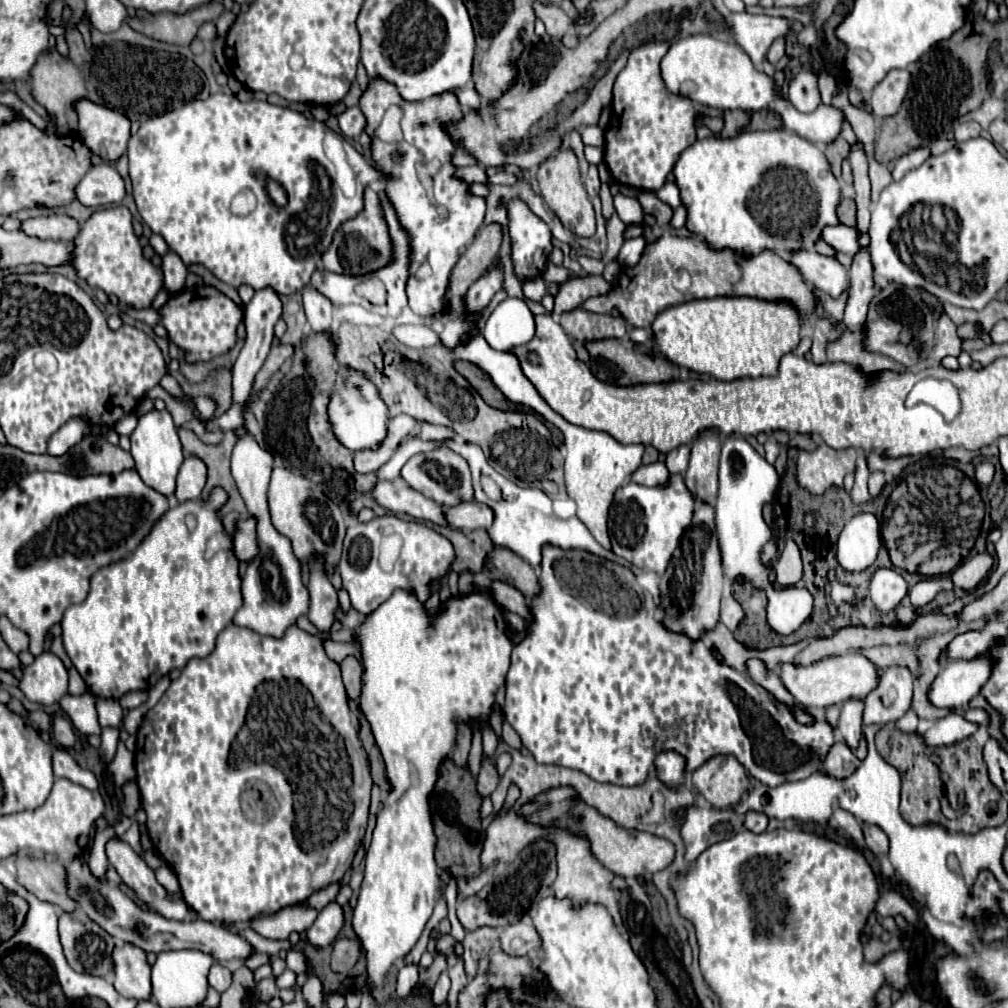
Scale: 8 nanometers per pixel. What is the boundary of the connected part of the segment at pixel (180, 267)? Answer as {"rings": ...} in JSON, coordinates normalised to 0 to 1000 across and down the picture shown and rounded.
{"rings":[[[166,249],[162,253],[162,275],[164,275],[164,285],[170,289],[170,291],[176,291],[184,285],[184,275],[186,275],[186,265],[182,263],[182,259],[178,257],[176,251],[172,249]]]}

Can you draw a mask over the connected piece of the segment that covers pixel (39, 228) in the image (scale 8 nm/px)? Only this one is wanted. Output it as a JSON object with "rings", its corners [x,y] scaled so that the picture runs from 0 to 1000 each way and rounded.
{"rings":[[[49,213],[49,215],[35,215],[23,219],[21,225],[27,233],[39,237],[55,237],[55,239],[68,239],[74,237],[78,231],[78,219],[68,213]]]}

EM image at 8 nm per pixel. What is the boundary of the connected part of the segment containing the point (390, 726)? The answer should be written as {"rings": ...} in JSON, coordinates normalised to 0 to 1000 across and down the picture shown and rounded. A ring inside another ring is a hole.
{"rings":[[[394,584],[372,608],[368,608],[368,612],[362,614],[356,624],[354,640],[360,648],[362,662],[356,699],[368,717],[372,735],[384,759],[384,771],[388,771],[390,779],[382,801],[374,807],[374,820],[362,848],[362,870],[350,906],[350,924],[358,934],[364,953],[364,973],[368,979],[378,979],[388,957],[402,951],[412,939],[432,900],[432,826],[428,807],[424,807],[424,787],[428,787],[428,779],[432,779],[436,759],[449,743],[453,717],[461,715],[467,719],[467,715],[475,717],[477,713],[485,713],[491,688],[501,678],[509,636],[497,604],[483,588],[471,586],[447,592],[438,600],[434,612],[426,614],[422,602],[412,596],[410,588]],[[491,614],[497,614],[497,626],[493,624]]]}

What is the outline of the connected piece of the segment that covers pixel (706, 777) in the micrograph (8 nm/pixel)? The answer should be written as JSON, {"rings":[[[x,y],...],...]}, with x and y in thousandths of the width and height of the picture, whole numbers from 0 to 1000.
{"rings":[[[709,749],[688,765],[688,781],[711,803],[723,803],[741,787],[743,769],[725,749]]]}

